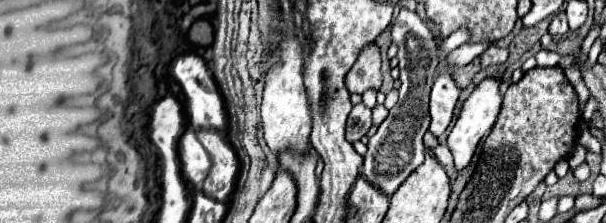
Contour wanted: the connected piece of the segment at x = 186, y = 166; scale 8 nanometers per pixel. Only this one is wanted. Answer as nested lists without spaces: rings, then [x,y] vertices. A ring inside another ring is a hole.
[[[187,128],[183,138],[179,140],[179,160],[181,172],[187,178],[187,182],[193,184],[193,188],[201,188],[203,180],[209,174],[211,160],[191,128]]]

